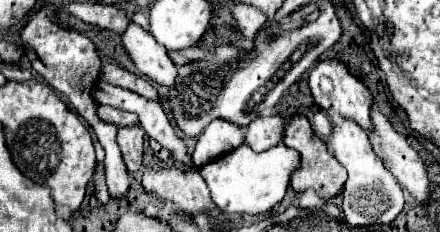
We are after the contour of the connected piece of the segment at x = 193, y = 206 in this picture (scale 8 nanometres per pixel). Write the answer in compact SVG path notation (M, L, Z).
M147 166L143 172L143 186L157 198L173 202L181 214L195 216L215 208L199 172L181 172L175 168L163 168L157 172Z

